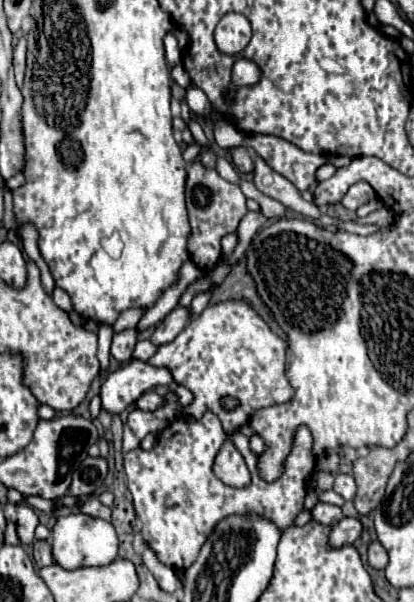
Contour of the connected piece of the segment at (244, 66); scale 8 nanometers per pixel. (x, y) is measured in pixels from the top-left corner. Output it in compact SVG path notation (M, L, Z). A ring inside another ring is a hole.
M237 59L237 63L233 65L233 79L237 79L239 85L257 83L257 67L253 67L253 63L249 63L247 59Z

